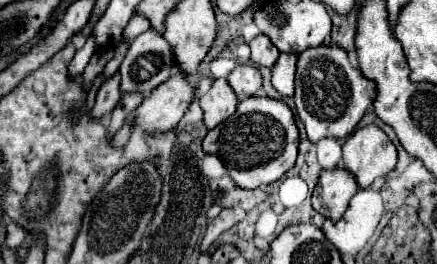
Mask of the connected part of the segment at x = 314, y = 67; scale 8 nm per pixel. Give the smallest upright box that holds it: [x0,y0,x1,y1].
[294,44,376,142]

